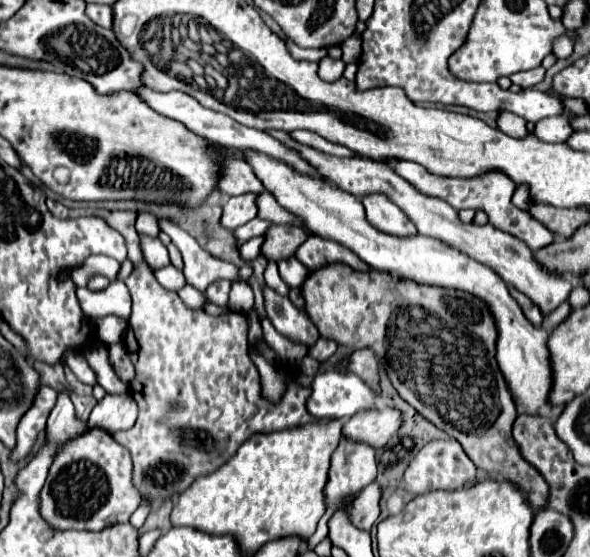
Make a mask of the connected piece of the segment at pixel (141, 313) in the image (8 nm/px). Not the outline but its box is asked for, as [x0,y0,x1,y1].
[94,209,318,501]

